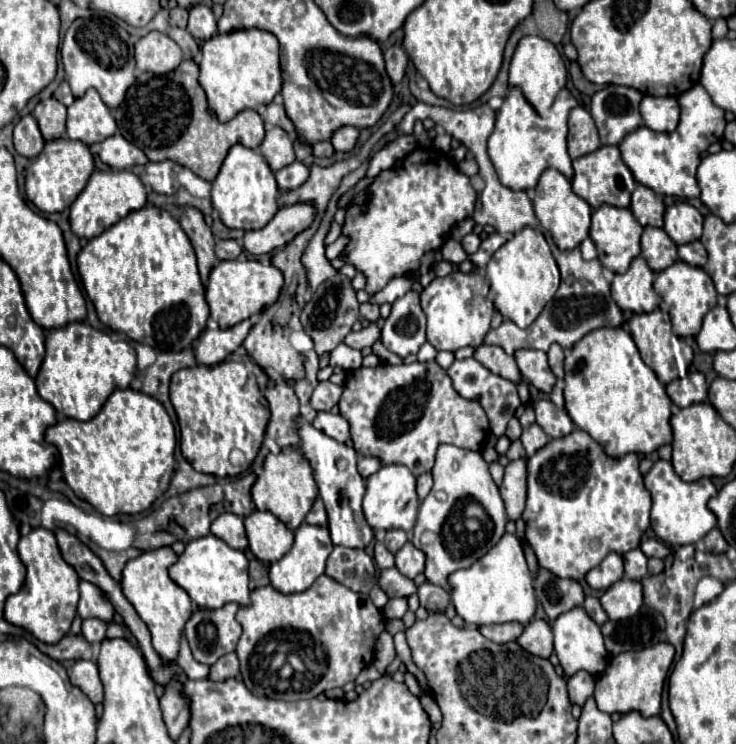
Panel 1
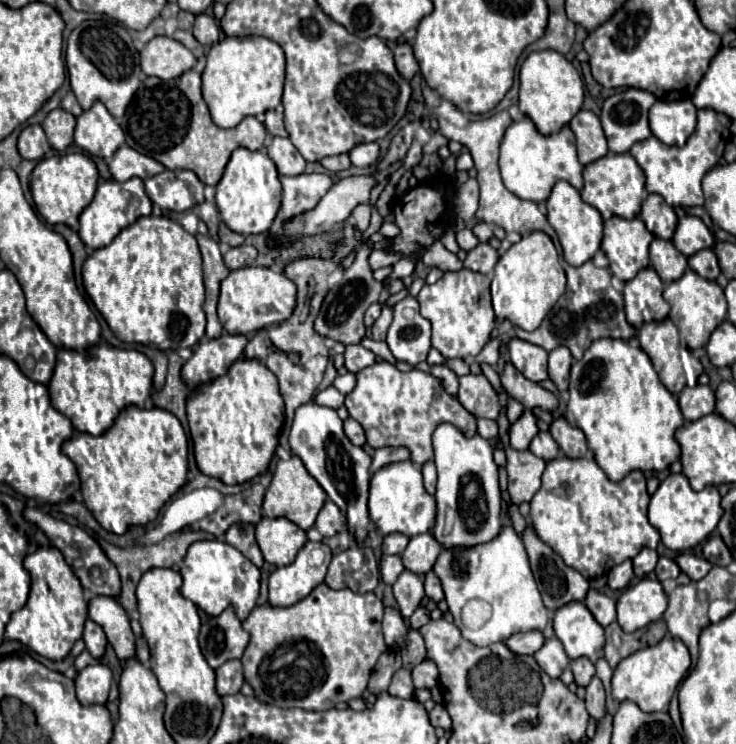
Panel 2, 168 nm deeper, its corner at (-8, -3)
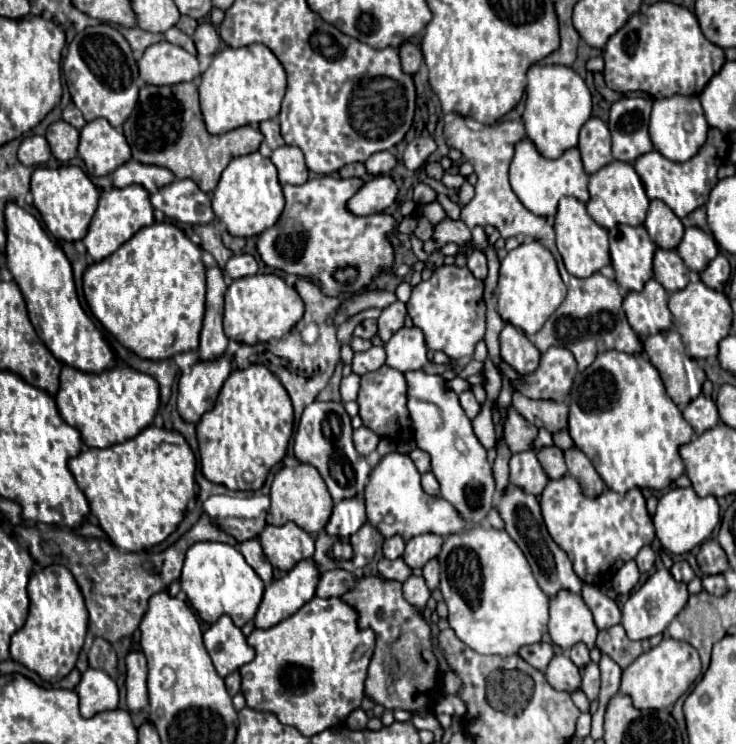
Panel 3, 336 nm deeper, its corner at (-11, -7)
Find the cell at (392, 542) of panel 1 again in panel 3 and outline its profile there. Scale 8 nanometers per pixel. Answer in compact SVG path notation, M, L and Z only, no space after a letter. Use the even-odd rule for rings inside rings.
M394 535L394 537L386 539L386 543L384 543L384 557L388 557L388 559L398 559L398 557L402 557L404 547L406 547L404 539L402 539L400 535Z

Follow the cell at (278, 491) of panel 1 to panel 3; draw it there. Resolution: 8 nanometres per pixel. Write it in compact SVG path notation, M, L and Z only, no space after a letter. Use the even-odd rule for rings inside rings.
M300 463L296 467L282 467L276 473L274 483L270 487L270 499L272 499L270 509L268 509L270 525L284 525L286 521L292 521L310 535L324 529L324 525L328 523L328 517L332 513L332 505L334 505L324 479L316 471L316 467L312 467L308 463Z

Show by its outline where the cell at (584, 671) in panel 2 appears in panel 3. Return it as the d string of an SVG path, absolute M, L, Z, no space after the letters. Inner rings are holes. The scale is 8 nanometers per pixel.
M584 643L574 645L574 647L570 649L568 657L570 657L572 663L574 663L576 667L580 667L580 669L584 669L584 665L588 665L588 661L590 661L590 655L588 655L588 649L586 649Z

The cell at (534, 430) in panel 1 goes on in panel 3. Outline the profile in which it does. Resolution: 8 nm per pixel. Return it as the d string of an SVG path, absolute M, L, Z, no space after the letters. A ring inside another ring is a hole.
M542 447L538 453L538 461L542 463L544 471L548 473L550 479L560 479L566 473L566 463L564 463L564 453L560 447Z

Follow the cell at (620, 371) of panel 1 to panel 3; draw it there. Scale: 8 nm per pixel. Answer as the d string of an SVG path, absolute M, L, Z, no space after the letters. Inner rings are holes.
M620 351L598 353L594 363L578 373L570 393L568 431L574 445L586 453L600 473L604 485L618 493L632 487L670 487L684 473L678 447L694 435L682 411L666 395L656 367L644 355Z

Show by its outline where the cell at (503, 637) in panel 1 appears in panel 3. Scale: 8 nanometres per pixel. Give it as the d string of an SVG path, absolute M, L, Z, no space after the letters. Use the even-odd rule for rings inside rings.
M540 641L536 645L524 645L524 649L520 649L518 655L524 657L524 661L528 661L532 667L544 671L546 665L548 665L548 661L552 659L554 651L552 651L552 645L550 643Z

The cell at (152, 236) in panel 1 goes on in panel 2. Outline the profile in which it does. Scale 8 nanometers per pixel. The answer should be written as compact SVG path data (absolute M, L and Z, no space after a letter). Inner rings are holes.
M139 217L133 225L125 227L111 245L93 251L83 263L83 285L97 311L123 343L141 343L161 351L177 351L181 347L197 345L205 335L205 287L199 245L195 235L189 235L179 223L167 217Z

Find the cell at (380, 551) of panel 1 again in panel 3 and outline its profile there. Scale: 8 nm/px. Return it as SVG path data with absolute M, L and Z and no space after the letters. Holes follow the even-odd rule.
M380 559L378 563L378 573L384 577L384 579L392 579L392 581L400 581L404 583L410 575L412 575L412 569L404 563L404 559Z

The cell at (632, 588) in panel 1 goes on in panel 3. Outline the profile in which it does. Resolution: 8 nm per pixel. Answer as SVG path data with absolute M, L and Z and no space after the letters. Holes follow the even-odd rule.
M658 561L656 571L648 577L648 581L638 591L634 591L630 595L630 599L624 603L624 607L622 607L622 627L626 629L626 633L632 641L654 637L668 627L668 623L680 613L680 609L686 605L686 601L688 601L686 583L674 581L670 571Z

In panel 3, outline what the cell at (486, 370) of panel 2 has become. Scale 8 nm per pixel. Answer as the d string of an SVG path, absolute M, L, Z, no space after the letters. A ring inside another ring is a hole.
M534 451L516 453L510 457L510 485L530 495L540 495L548 483L548 475L538 463Z

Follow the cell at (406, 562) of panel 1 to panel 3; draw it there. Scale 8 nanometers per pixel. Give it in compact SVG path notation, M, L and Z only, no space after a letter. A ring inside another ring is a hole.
M434 533L418 535L406 543L406 551L402 559L406 561L408 567L412 569L422 569L432 557L438 557L442 549L442 537Z

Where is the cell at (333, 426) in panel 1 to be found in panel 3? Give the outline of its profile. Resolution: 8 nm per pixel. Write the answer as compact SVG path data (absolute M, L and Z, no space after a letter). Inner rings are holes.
M360 427L360 429L354 431L354 447L356 447L358 453L362 453L362 455L372 453L372 451L376 449L378 441L380 441L378 435L372 433L368 427Z

